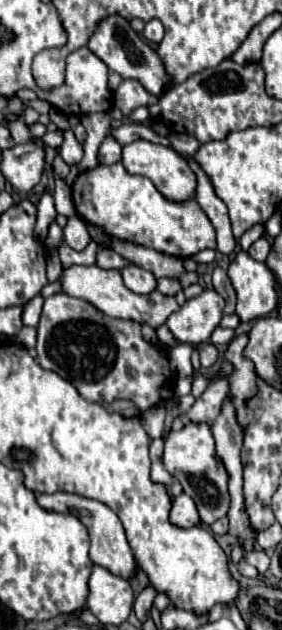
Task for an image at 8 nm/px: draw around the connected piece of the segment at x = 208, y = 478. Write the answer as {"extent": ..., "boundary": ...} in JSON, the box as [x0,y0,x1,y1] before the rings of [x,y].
{"extent":[162,424,230,526],"boundary":[[[186,424],[180,432],[168,430],[166,436],[164,436],[164,456],[162,456],[162,460],[164,460],[164,468],[176,480],[180,480],[184,492],[188,496],[192,496],[192,500],[196,502],[202,524],[210,526],[218,518],[226,516],[228,504],[230,504],[228,486],[226,486],[228,476],[226,476],[226,470],[224,470],[222,462],[216,458],[210,424]]]}

